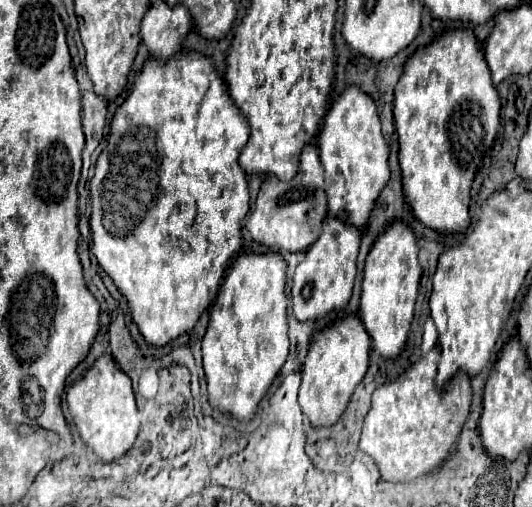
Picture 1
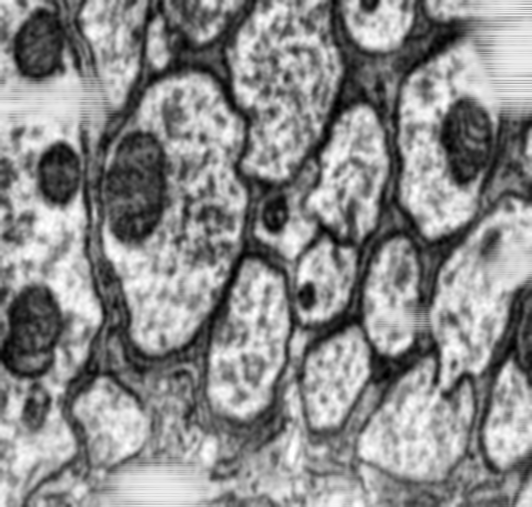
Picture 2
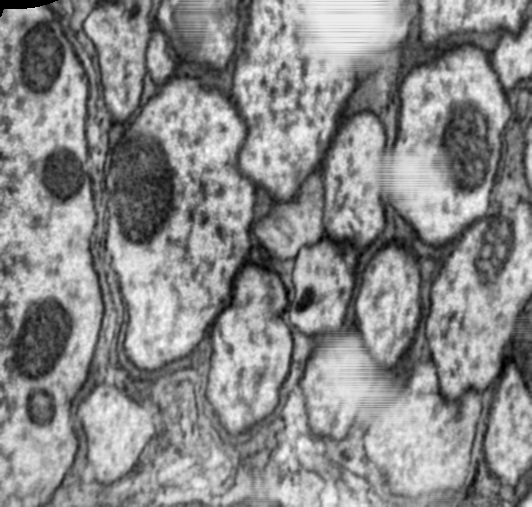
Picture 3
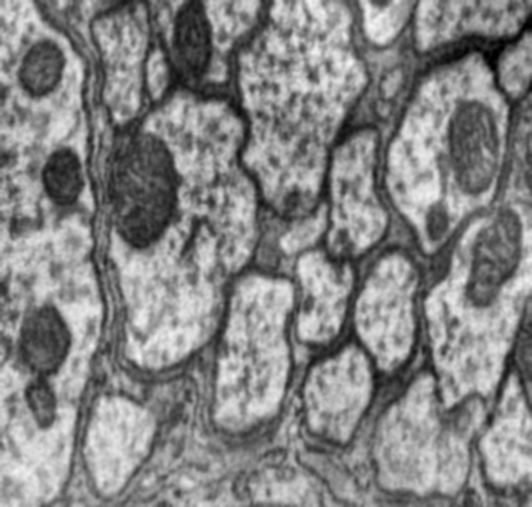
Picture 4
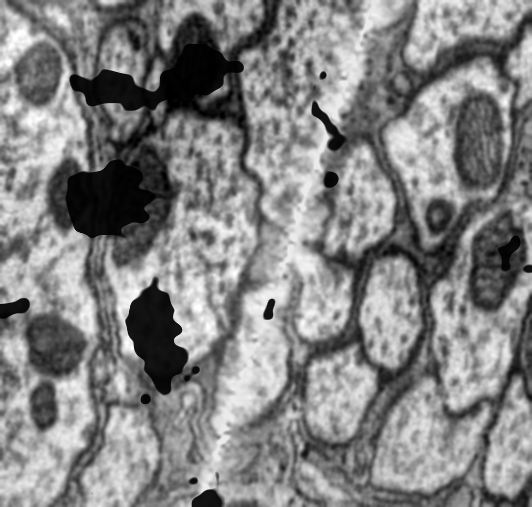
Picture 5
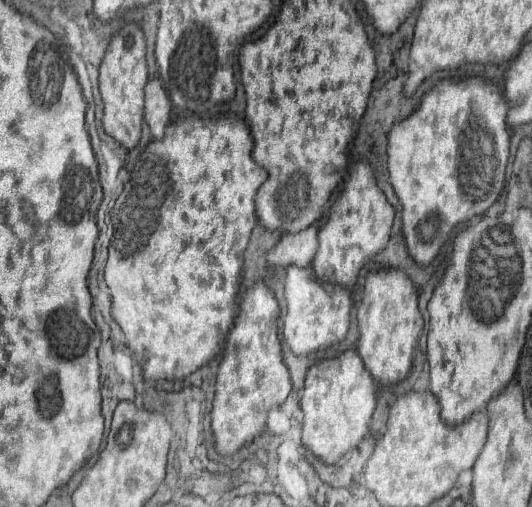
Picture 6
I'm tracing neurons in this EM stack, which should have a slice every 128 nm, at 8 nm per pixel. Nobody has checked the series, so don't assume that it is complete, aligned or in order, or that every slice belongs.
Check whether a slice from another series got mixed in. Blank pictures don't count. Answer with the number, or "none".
none

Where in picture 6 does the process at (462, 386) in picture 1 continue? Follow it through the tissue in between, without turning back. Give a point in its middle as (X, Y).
(419, 459)

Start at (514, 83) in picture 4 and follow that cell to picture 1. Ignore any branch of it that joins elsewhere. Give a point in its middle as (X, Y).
(516, 45)

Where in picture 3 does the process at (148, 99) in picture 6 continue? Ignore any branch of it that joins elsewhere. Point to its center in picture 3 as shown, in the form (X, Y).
(161, 60)

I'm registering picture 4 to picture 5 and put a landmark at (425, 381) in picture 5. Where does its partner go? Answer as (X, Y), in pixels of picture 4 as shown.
(423, 388)

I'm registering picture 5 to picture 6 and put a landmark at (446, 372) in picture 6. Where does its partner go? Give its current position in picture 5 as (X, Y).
(448, 365)

